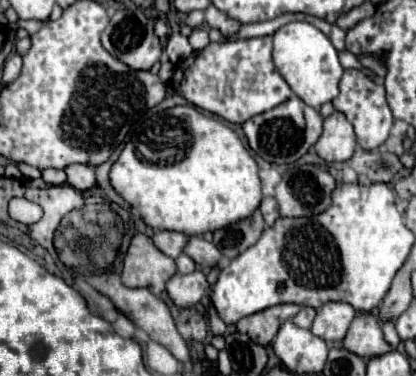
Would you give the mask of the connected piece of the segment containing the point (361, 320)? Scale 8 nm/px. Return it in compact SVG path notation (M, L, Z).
M364 312L354 318L344 338L344 348L358 356L366 356L366 358L386 354L392 350L390 344L384 340L380 320L370 312Z

